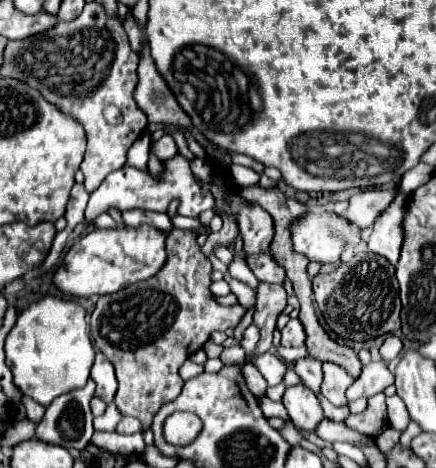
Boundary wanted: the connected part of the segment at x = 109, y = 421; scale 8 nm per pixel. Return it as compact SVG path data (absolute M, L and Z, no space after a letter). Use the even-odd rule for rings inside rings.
M110 403L106 413L94 419L94 429L100 431L116 431L116 425L124 419L124 415L120 415L120 411L116 411L116 403Z

